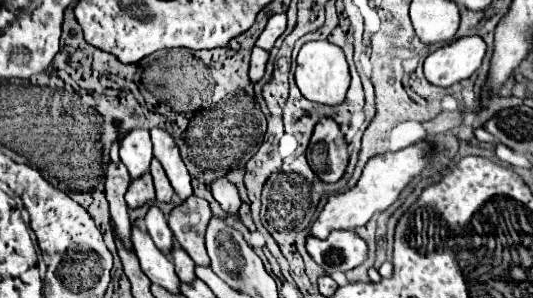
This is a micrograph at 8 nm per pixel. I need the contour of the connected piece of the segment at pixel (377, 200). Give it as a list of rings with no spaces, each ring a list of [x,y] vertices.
[[[418,142],[418,144],[412,144],[412,146],[404,148],[404,150],[392,152],[386,158],[374,156],[366,164],[366,168],[364,168],[364,172],[362,172],[362,176],[360,176],[360,180],[358,180],[358,184],[354,188],[350,188],[350,190],[346,190],[342,194],[328,196],[326,206],[318,214],[316,222],[310,226],[310,236],[324,240],[330,230],[354,230],[354,228],[360,228],[360,226],[364,226],[372,218],[374,212],[386,210],[390,204],[394,204],[398,200],[402,188],[416,174],[420,174],[426,168],[428,158],[432,154],[430,148],[432,146],[426,144],[426,142]]]

